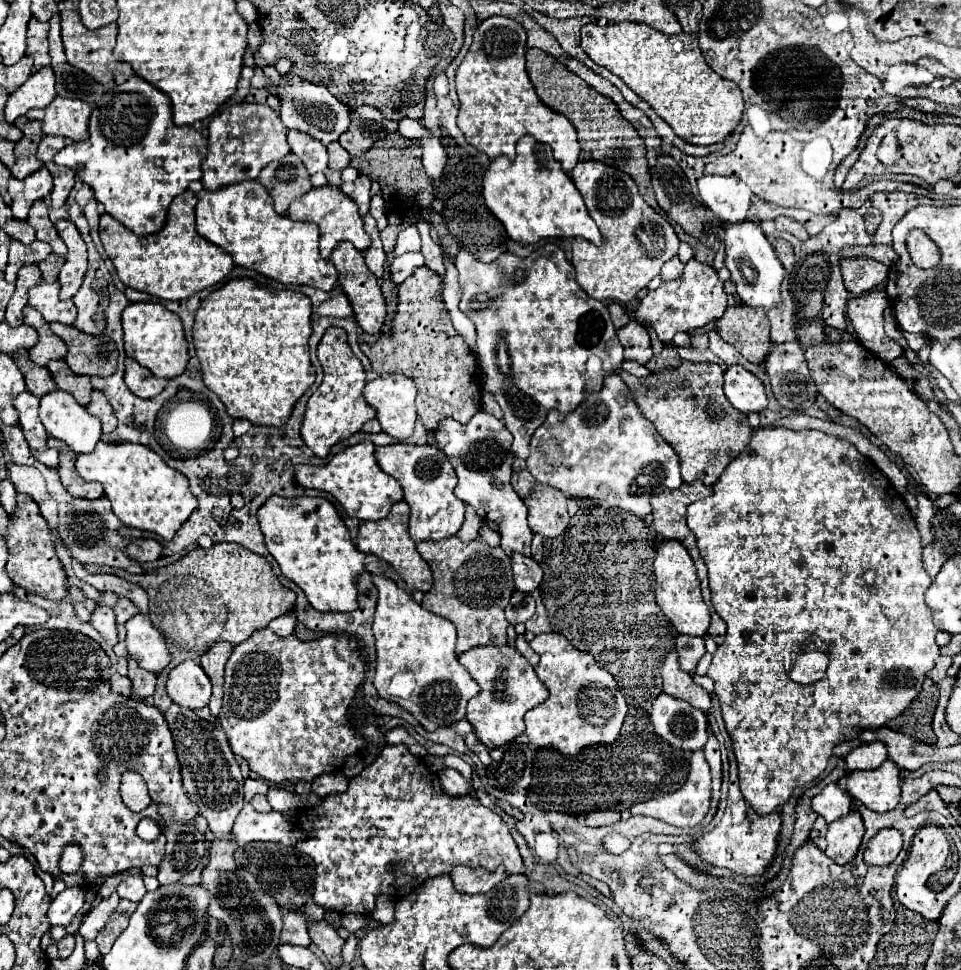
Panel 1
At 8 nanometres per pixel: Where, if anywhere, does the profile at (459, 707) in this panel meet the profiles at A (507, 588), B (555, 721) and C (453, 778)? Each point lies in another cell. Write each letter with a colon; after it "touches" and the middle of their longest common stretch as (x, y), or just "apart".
A: touches (449, 621)
B: apart
C: apart

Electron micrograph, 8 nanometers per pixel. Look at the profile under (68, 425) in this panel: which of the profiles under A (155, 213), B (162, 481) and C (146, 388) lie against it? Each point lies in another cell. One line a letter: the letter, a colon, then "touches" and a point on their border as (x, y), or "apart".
A: apart
B: touches (90, 451)
C: apart

